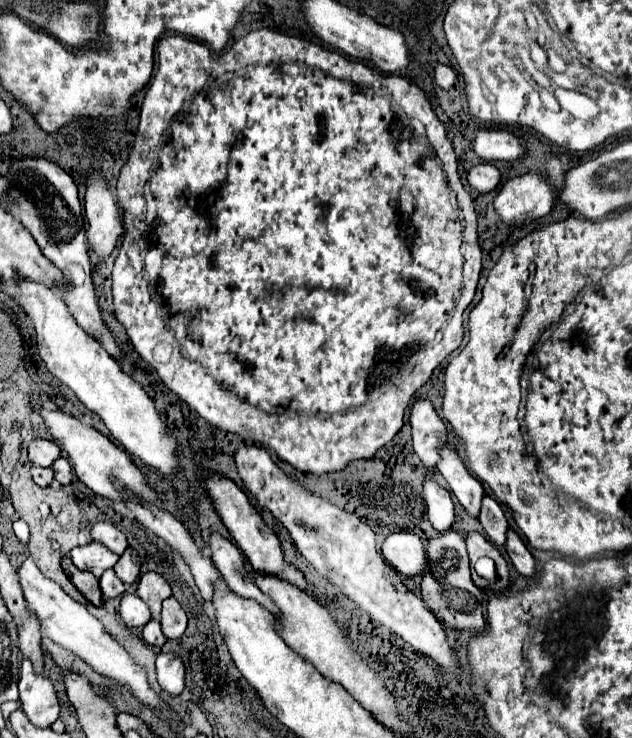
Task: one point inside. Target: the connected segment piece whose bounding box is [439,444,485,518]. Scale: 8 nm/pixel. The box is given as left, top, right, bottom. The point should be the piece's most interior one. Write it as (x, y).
(469, 492)

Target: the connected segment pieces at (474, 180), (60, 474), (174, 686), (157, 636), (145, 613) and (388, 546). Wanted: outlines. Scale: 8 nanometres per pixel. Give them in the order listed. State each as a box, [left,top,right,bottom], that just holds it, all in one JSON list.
[[469,162,501,192],[53,458,73,486],[157,652,185,694],[141,618,167,646],[119,594,151,628],[383,532,427,578]]

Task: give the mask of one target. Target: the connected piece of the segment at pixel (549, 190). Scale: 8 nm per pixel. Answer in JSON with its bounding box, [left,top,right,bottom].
[495,172,559,226]

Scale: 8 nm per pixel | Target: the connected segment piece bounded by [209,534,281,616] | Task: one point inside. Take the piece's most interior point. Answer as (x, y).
(236, 572)

